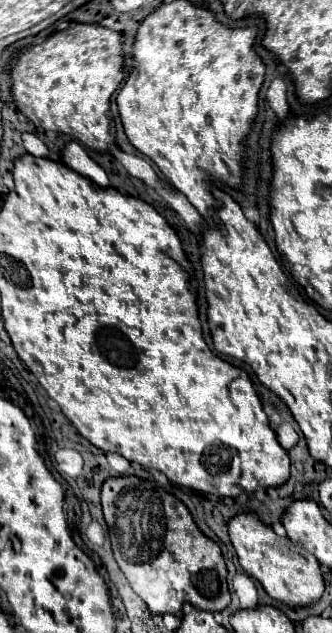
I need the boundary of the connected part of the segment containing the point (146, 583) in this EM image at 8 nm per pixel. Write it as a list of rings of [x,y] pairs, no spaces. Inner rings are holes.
[[[111,477],[103,483],[101,505],[115,561],[151,613],[183,617],[183,603],[211,613],[231,603],[221,549],[197,529],[179,499],[139,477]]]

